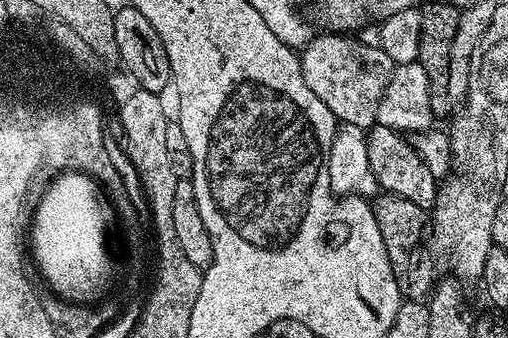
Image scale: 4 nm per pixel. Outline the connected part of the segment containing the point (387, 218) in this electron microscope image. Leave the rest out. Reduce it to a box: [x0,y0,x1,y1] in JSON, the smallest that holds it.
[373,193,437,300]

